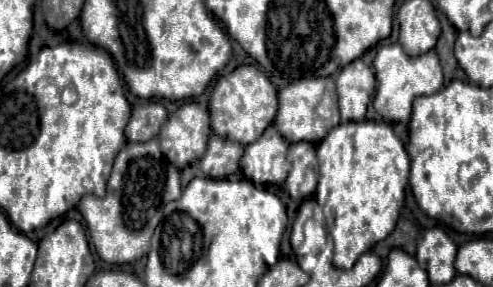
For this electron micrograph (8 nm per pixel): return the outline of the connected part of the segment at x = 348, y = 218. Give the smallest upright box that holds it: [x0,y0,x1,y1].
[315,119,411,269]

